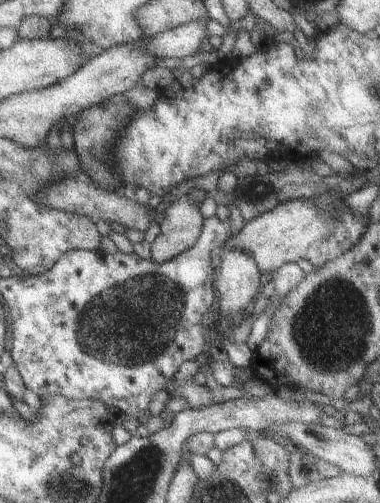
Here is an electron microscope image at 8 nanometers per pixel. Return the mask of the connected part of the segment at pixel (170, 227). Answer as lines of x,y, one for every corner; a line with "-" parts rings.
183,195
169,207
160,208
165,214
160,222
160,235
151,243
153,263
177,257
198,241
205,221
200,206
195,205
189,195

